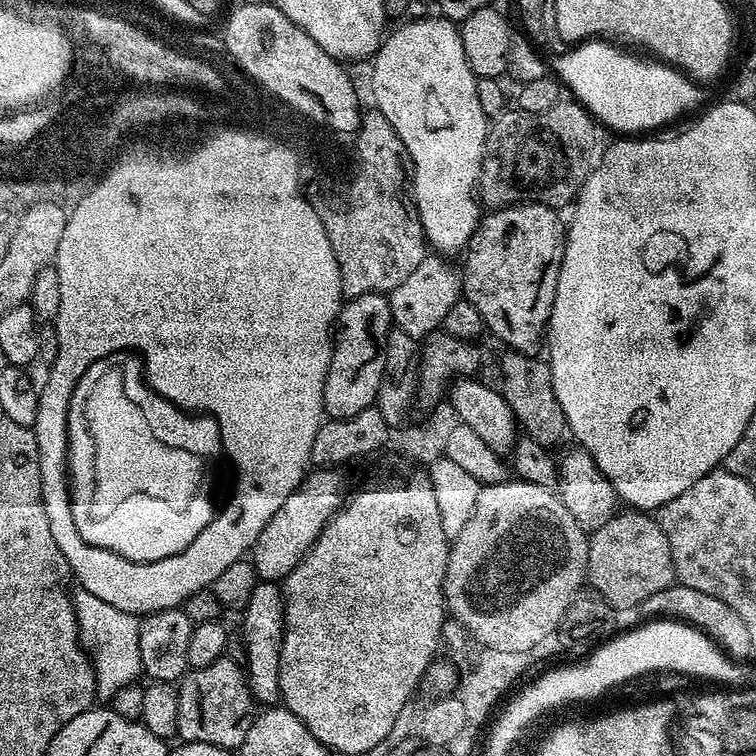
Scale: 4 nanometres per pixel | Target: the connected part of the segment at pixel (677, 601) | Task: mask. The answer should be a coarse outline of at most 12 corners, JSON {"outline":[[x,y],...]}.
{"outline":[[673,582],[640,603],[644,618],[694,626],[737,662],[754,652],[726,602]]}

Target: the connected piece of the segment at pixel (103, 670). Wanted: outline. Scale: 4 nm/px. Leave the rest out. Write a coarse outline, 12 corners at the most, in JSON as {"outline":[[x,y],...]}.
{"outline":[[81,588],[72,597],[97,695],[143,671],[139,619]]}

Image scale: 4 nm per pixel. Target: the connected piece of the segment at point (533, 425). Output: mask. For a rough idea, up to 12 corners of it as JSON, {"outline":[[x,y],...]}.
{"outline":[[508,356],[501,372],[519,431],[555,449],[568,423],[547,359]]}

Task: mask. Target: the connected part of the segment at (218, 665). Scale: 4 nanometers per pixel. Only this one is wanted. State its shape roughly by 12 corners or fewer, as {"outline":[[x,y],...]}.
{"outline":[[227,658],[179,681],[176,736],[238,750],[257,715]]}

